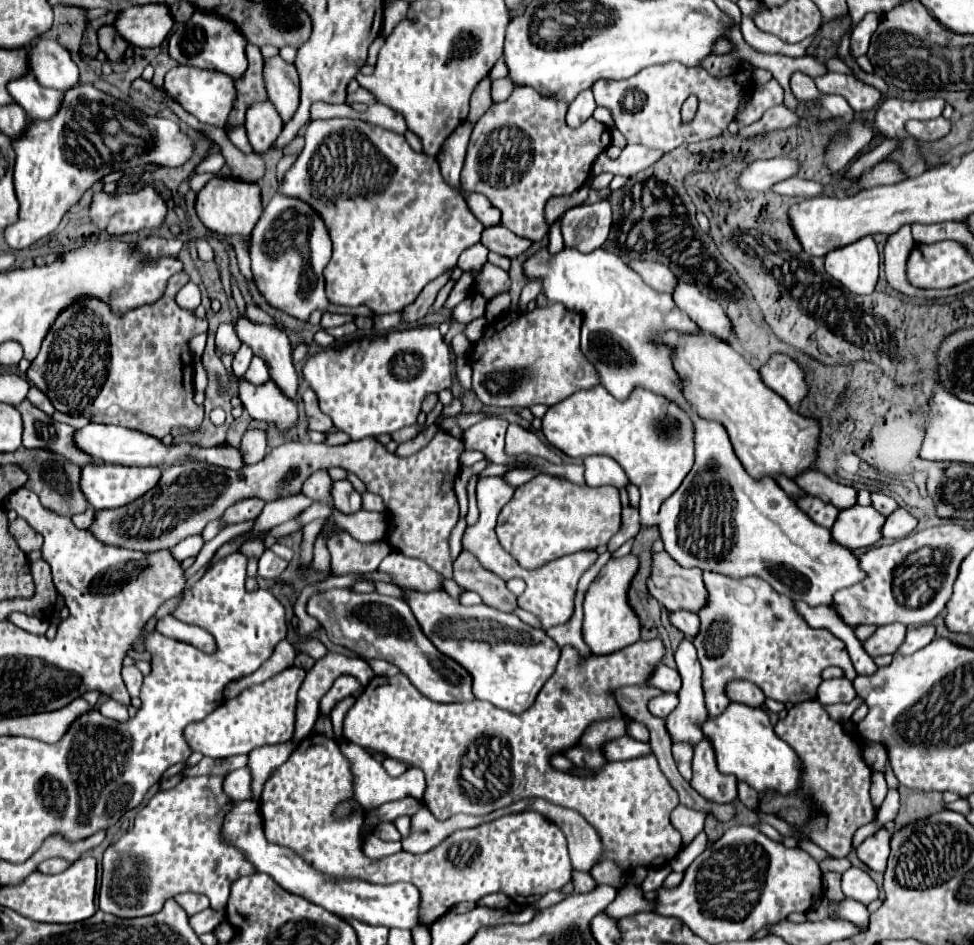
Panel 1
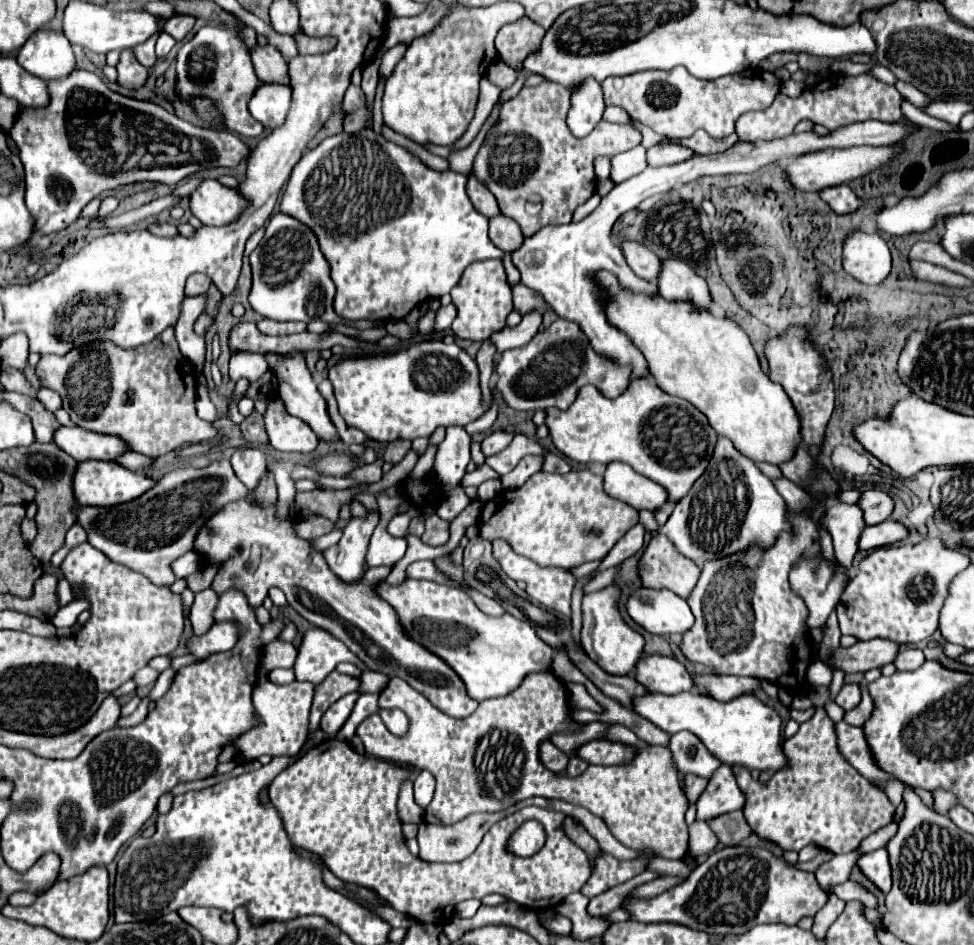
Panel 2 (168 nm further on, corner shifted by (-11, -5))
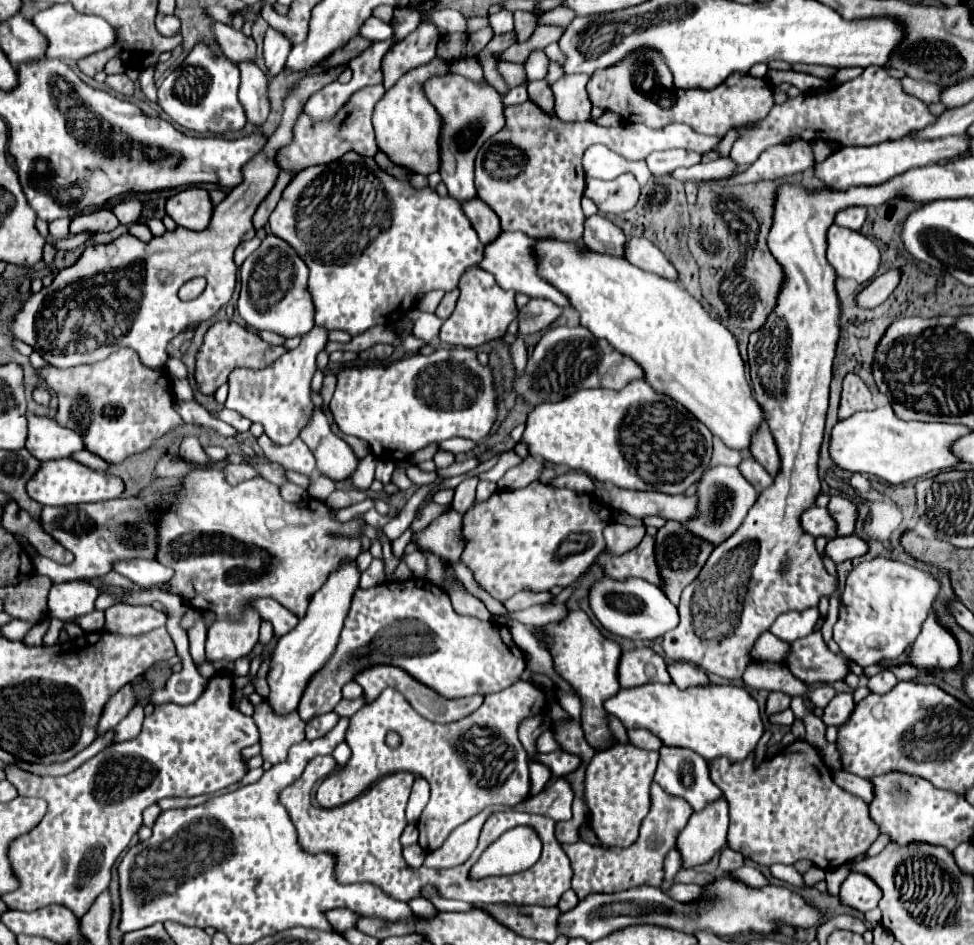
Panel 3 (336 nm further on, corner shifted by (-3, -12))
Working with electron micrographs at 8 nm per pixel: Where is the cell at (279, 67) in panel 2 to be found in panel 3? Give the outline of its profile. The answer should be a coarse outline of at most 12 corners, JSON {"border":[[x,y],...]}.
{"border":[[214,23],[214,39],[232,63],[256,61],[256,43],[242,31]]}

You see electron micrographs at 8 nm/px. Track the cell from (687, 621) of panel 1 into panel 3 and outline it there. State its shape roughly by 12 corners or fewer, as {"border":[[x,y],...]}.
{"border":[[642,579],[590,589],[596,619],[632,641],[664,637],[676,605]]}

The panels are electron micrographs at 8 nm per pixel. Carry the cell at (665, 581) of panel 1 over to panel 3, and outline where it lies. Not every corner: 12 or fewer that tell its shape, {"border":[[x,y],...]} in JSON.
{"border":[[654,537],[620,557],[598,563],[616,581],[638,577],[664,589],[654,557]]}

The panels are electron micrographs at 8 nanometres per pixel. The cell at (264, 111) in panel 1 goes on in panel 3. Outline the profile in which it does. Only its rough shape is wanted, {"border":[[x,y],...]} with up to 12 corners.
{"border":[[240,63],[240,103],[248,123],[270,115],[268,79],[254,63]]}

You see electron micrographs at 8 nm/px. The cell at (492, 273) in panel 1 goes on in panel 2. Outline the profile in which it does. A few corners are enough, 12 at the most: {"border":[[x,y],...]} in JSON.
{"border":[[524,284],[512,288],[514,308],[524,316],[532,310],[546,312],[538,292]]}

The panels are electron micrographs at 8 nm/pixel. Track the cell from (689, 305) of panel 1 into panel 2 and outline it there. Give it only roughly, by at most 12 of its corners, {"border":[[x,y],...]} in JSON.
{"border":[[662,260],[658,290],[708,310],[710,292],[684,260]]}

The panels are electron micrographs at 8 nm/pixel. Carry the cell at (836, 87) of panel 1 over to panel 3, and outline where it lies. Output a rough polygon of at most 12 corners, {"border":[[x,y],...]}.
{"border":[[882,67],[774,105],[740,129],[750,165],[792,135],[838,145],[900,139],[936,117]]}

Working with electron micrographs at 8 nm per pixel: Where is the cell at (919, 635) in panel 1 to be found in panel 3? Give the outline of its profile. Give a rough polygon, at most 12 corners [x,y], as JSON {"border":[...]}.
{"border":[[884,671],[868,679],[872,693],[888,693],[898,677]]}

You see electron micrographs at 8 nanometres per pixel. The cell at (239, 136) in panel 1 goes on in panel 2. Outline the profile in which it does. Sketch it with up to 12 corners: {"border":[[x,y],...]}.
{"border":[[206,24],[178,52],[178,98],[208,96],[226,128],[248,112],[260,80],[236,30]]}

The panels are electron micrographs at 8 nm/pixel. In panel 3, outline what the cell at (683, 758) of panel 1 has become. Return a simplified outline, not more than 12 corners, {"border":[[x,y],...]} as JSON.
{"border":[[652,783],[626,849],[564,845],[578,899],[662,885],[694,809]]}

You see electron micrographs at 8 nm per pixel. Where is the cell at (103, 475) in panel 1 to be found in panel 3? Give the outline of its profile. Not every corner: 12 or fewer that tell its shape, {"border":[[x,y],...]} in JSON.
{"border":[[74,459],[42,463],[28,495],[42,505],[118,499],[120,477]]}

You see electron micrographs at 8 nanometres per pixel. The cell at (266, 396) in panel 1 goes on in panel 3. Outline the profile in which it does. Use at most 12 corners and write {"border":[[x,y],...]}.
{"border":[[268,435],[258,445],[270,461],[312,475],[314,455],[302,439],[276,445]]}

